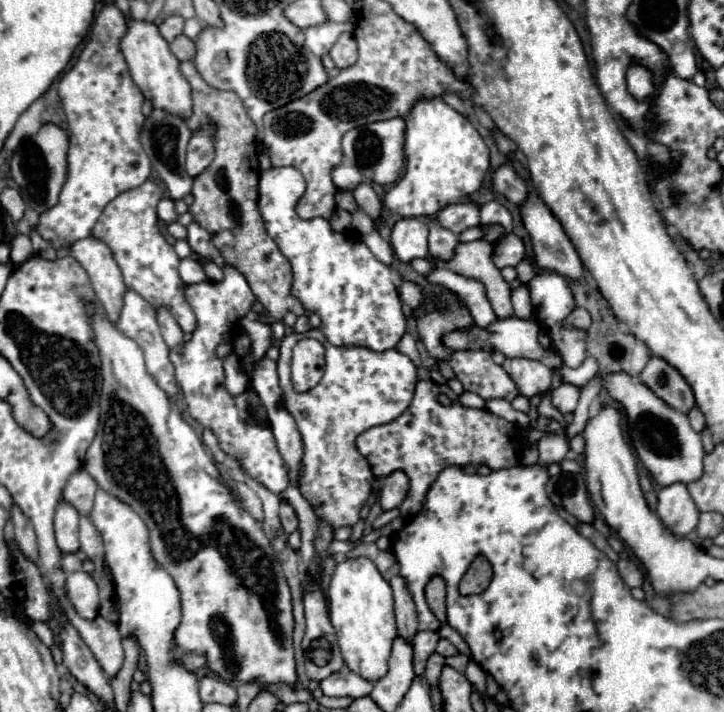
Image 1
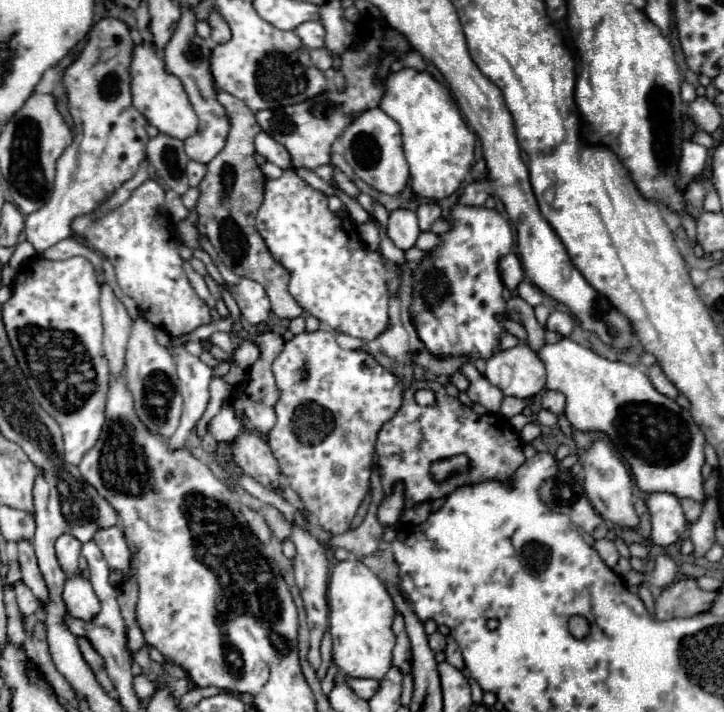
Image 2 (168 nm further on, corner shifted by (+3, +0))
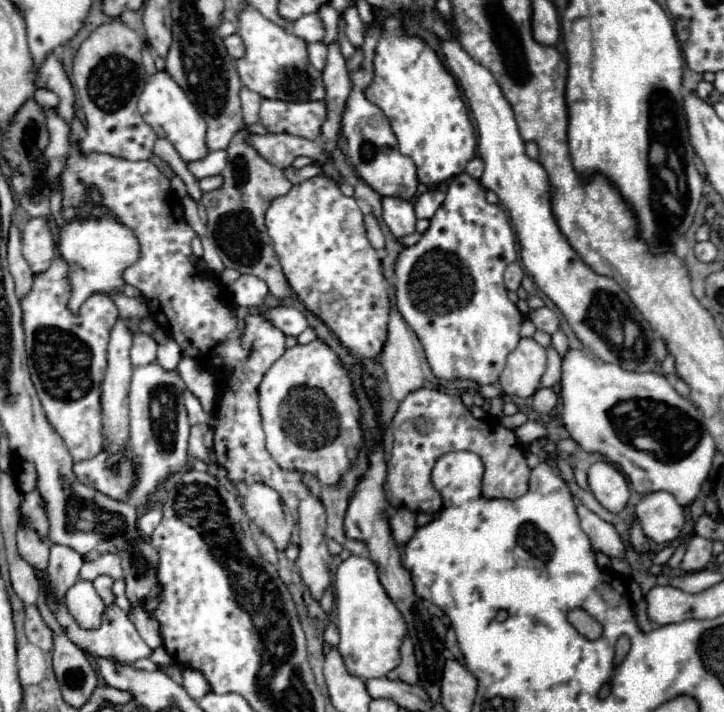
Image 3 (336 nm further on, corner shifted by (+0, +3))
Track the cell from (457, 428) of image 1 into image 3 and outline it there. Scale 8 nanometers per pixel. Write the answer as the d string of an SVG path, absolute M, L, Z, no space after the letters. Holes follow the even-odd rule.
M417 389L409 393L401 403L391 421L393 441L387 451L387 491L391 493L393 507L407 507L413 513L427 511L435 513L441 509L441 495L431 485L431 469L435 461L449 453L467 449L483 459L483 495L499 499L517 499L527 493L529 467L525 453L515 433L497 419L475 419L457 395L447 395L435 389Z

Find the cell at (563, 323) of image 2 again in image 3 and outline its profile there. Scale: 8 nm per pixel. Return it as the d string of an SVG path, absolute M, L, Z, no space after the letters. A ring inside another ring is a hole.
M547 307L535 309L531 321L535 323L537 329L541 329L541 331L545 331L549 335L553 335L559 329L559 317L557 317L557 313L551 311L551 309L547 309Z

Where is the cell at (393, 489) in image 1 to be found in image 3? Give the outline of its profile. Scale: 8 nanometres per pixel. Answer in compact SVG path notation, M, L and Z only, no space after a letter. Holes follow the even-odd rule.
M399 507L389 515L389 527L393 533L393 539L397 543L407 543L411 539L411 533L415 533L417 523L415 523L415 513L409 511L407 507Z

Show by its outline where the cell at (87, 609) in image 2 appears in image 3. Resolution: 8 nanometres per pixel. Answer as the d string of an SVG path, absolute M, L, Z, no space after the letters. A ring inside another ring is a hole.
M79 579L73 587L69 587L65 601L67 609L71 609L71 615L75 617L75 621L79 621L79 625L83 625L85 629L95 629L95 625L99 625L105 603L97 595L91 581Z

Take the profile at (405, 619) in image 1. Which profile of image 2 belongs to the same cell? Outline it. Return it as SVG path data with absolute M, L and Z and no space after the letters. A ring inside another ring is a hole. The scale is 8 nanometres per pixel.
M396 614L392 630L396 634L396 646L392 650L392 666L396 666L402 674L408 674L412 668L412 652L410 652L410 640L406 634L402 614Z

